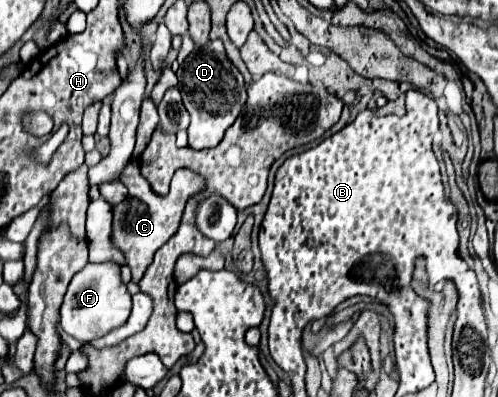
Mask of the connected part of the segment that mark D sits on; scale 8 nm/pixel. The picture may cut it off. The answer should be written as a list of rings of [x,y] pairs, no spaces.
[[[215,39],[203,47],[195,47],[195,51],[179,67],[177,77],[179,77],[179,91],[183,97],[183,105],[191,115],[191,125],[187,129],[189,147],[191,149],[211,149],[211,147],[219,145],[227,127],[233,125],[233,121],[237,119],[237,115],[241,113],[241,109],[247,101],[243,75],[227,59],[223,41]]]

